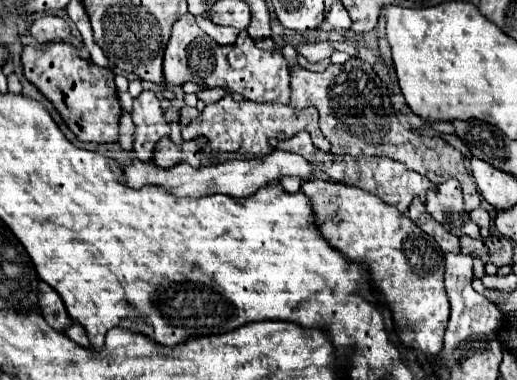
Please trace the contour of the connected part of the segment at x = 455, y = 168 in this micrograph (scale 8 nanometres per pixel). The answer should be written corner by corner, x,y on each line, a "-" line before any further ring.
349,59
341,65
329,65
323,73
307,69
291,71
291,107
317,107
321,131
331,143
333,155
377,155
389,157
409,165
409,169
425,175
433,183
445,183
455,177
461,183
465,209
471,211
481,203
473,175
465,169
461,153
447,141
435,137
423,137
417,131
405,129
391,105
387,85
377,77
373,67
363,59

